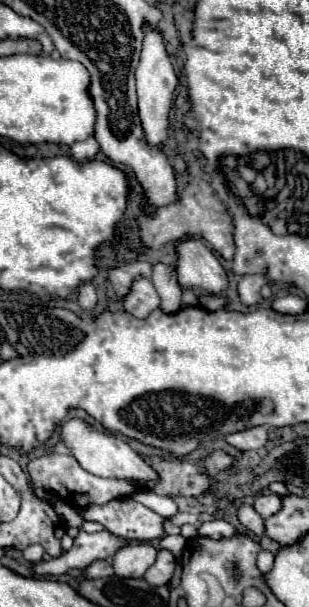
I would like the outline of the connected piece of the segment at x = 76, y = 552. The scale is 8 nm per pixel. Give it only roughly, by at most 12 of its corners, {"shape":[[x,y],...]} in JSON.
{"shape":[[80,531],[70,551],[36,563],[40,575],[84,569],[130,543],[110,533]]}

